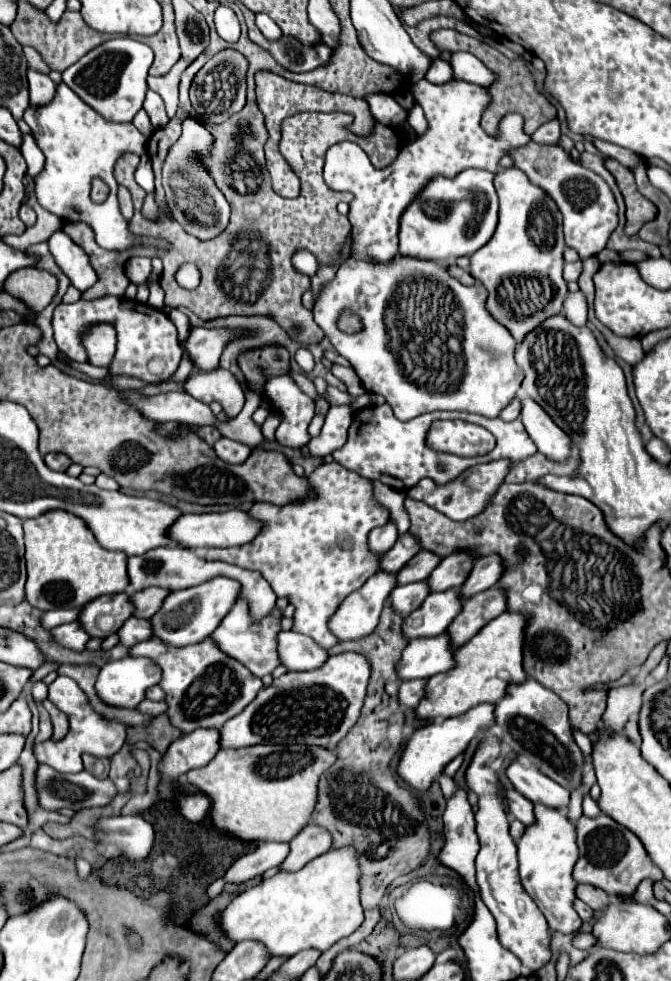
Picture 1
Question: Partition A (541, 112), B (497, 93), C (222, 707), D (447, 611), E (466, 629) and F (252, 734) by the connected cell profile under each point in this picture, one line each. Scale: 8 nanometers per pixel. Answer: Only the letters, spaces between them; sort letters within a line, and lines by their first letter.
A B
C
D
E
F

